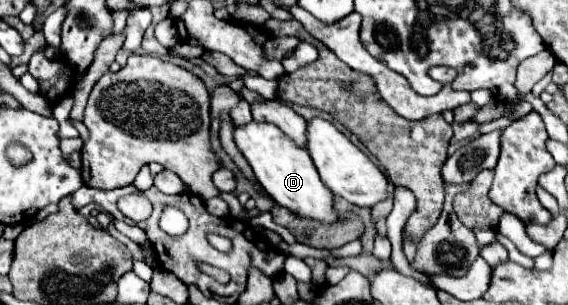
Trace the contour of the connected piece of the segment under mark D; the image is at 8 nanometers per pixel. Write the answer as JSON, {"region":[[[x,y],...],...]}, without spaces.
{"region":[[[252,121],[244,127],[236,127],[234,141],[242,155],[248,159],[250,167],[254,169],[254,175],[260,181],[260,185],[280,207],[292,211],[302,219],[312,219],[324,225],[338,221],[338,213],[334,209],[334,195],[322,183],[308,151],[294,145],[294,141],[288,135],[284,135],[276,125]]]}

